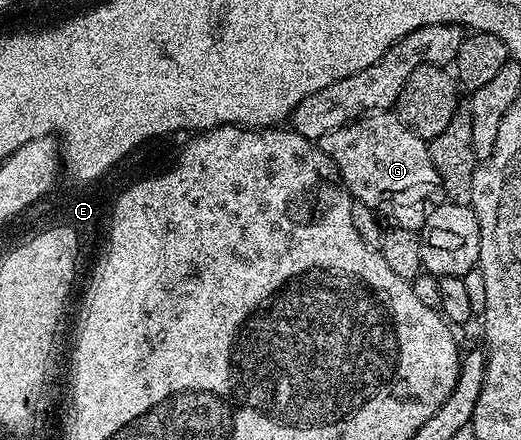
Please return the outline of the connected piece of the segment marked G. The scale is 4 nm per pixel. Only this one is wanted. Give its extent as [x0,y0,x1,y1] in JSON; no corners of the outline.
[317,112,444,231]

